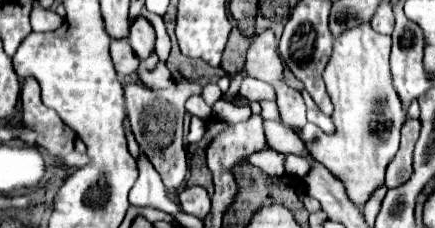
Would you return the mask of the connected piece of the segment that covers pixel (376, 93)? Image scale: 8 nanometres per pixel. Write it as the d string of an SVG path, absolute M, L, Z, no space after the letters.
M370 24L346 30L334 42L332 58L324 70L324 82L334 102L336 132L330 136L306 124L302 130L294 130L310 148L314 160L324 164L338 180L344 182L350 200L364 206L374 188L384 184L384 170L398 152L400 128L404 124L404 112L390 82L390 36L382 36L372 30Z

